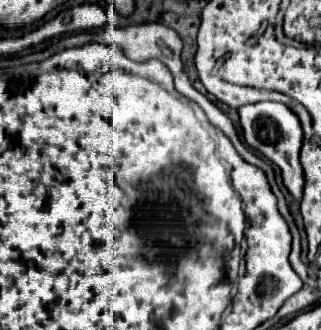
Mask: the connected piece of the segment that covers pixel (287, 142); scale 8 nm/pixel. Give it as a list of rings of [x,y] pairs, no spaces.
[[[257,102],[257,104],[245,104],[239,108],[241,116],[241,128],[243,128],[243,138],[245,142],[261,152],[265,158],[269,158],[273,164],[281,168],[283,184],[287,190],[293,194],[295,200],[301,200],[303,196],[303,168],[299,164],[299,150],[301,150],[301,140],[303,140],[303,130],[301,122],[295,116],[293,110],[289,110],[285,104],[279,102]]]

